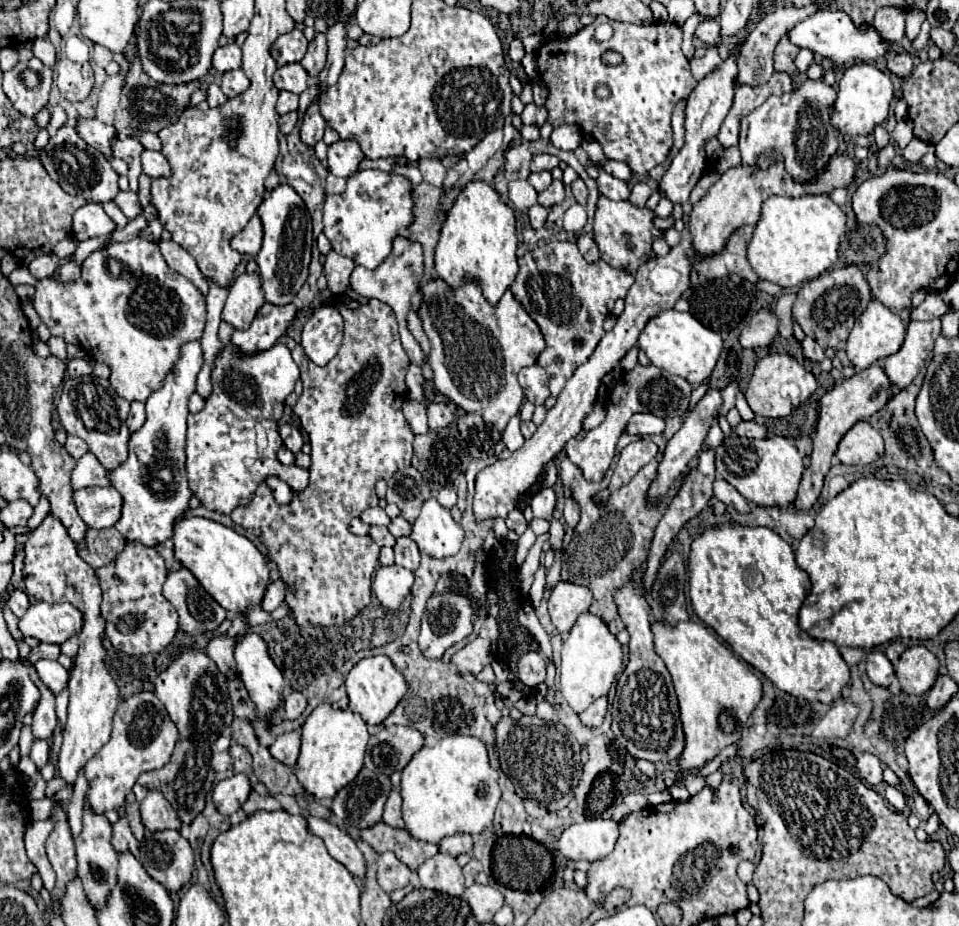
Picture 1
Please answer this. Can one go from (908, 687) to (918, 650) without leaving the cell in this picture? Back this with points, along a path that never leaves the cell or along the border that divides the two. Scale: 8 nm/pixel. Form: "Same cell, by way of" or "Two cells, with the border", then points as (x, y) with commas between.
Same cell, by way of (909, 676)

